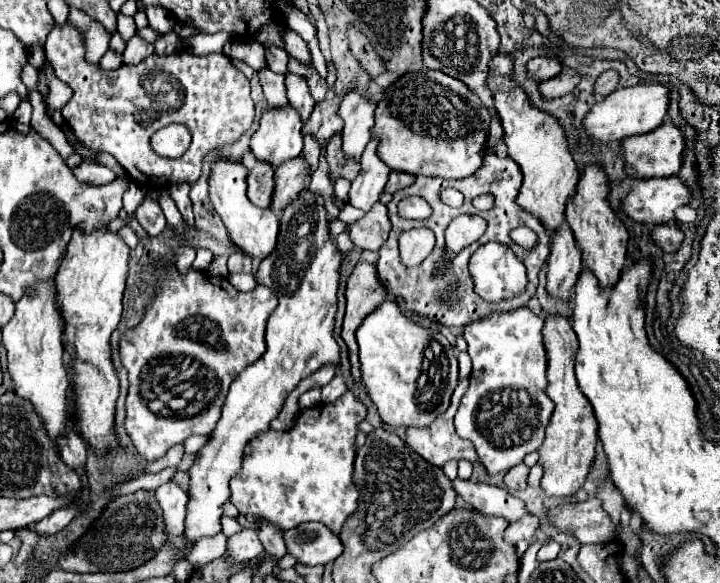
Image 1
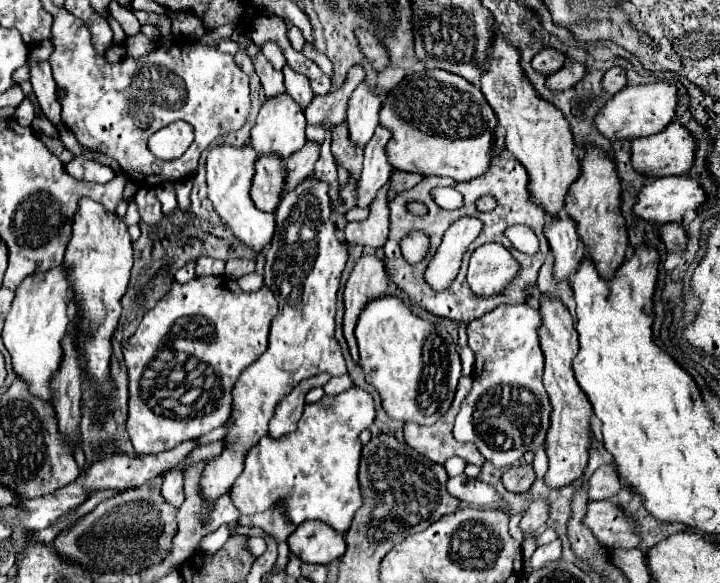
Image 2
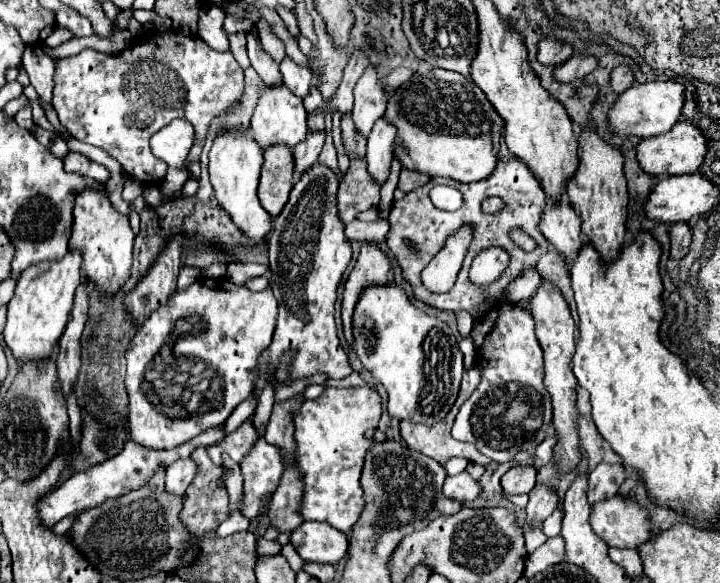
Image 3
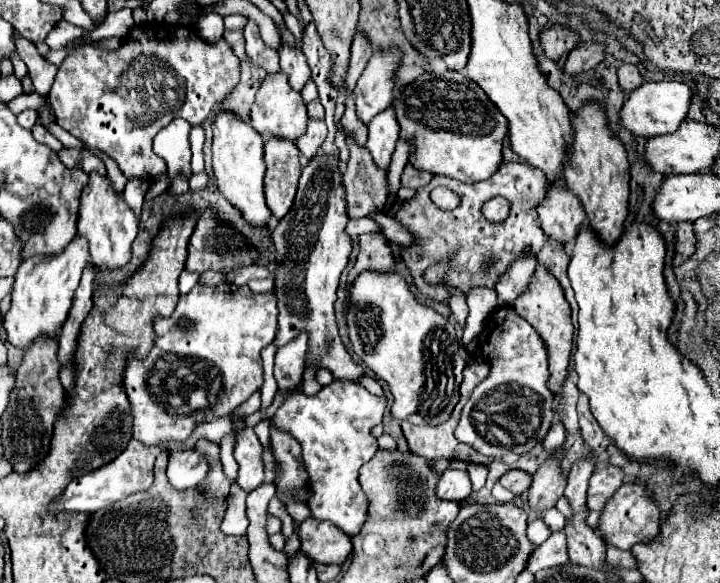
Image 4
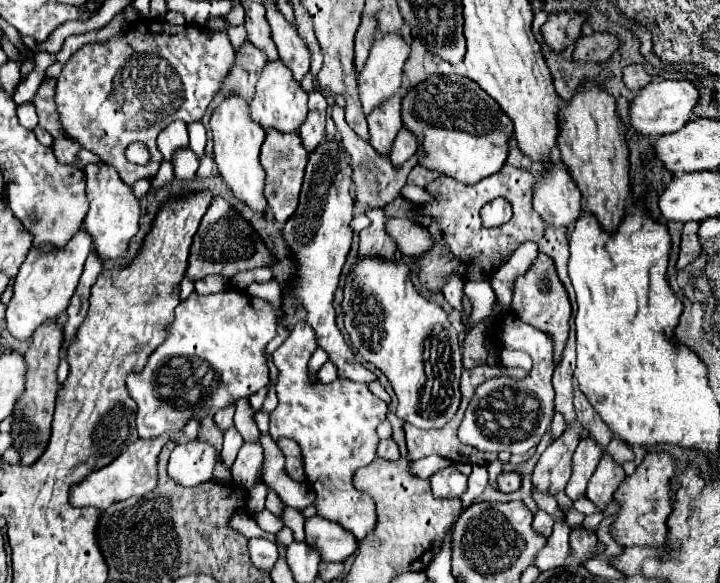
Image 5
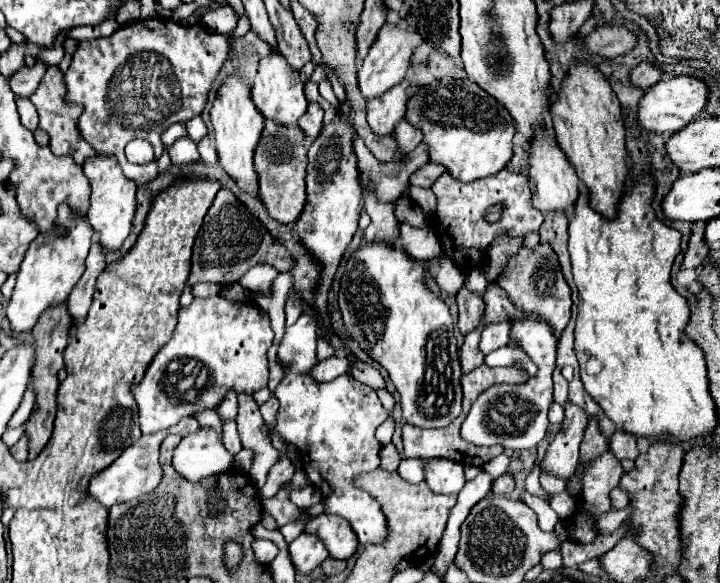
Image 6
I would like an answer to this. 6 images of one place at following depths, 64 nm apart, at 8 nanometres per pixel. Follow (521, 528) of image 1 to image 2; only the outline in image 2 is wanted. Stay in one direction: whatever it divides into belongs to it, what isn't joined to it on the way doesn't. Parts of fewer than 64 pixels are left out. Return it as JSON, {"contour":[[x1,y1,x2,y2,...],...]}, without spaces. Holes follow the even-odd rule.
{"contour":[[536,498,530,508,524,512,522,520,520,520,520,528,524,534,528,532,536,532,542,524,546,524,548,520,548,512,550,512,550,504,544,498]]}

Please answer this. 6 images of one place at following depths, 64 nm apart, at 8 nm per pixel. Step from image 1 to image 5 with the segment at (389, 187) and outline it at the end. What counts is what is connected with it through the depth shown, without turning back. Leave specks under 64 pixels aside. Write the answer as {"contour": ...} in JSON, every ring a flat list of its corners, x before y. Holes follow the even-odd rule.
{"contour":[[416,166,410,174,408,174,408,184,416,184,416,186,426,186,432,180,436,180,436,176,440,176,440,172,436,170,428,170,422,166]]}

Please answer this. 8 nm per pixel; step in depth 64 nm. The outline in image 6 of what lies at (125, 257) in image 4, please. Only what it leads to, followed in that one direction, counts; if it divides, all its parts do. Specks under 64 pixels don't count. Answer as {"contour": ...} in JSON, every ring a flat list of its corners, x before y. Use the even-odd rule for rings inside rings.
{"contour":[[96,154,94,158,86,160,84,164,84,174,90,178,92,186,92,196,90,196,90,210,88,218,92,228,98,232,100,244,104,250,116,250,122,246,126,236,130,234,134,212,136,212,136,184,126,178,120,170,120,164,114,156,104,156]]}

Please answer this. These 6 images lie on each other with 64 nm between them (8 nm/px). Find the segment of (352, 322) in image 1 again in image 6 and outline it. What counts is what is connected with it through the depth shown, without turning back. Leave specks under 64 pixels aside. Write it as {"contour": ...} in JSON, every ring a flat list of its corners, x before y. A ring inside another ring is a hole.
{"contour":[[372,190,366,192,366,204,364,210,372,218,370,226,364,230,364,240,386,240,390,244,398,242,400,238,400,222,394,214,394,202,380,202]]}

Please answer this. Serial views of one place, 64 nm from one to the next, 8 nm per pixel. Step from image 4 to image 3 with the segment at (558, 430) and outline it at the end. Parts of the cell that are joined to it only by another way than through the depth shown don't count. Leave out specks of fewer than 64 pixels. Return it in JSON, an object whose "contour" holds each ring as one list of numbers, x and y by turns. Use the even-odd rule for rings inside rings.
{"contour":[[548,434,548,436,544,438,544,442,536,446,536,452,534,452,534,454,536,454,536,468,542,468,542,466,552,458,552,450,554,450,556,444,558,444,556,436]]}

